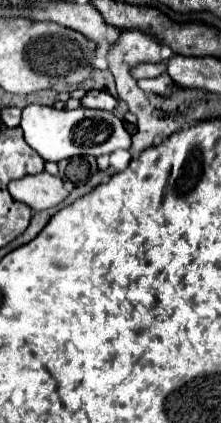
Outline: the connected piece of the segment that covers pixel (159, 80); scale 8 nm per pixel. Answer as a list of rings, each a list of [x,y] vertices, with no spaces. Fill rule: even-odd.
[[[165,73],[165,75],[155,77],[155,79],[141,79],[139,87],[147,89],[147,93],[159,93],[159,95],[163,95],[171,87],[171,77],[167,77],[167,73]]]

